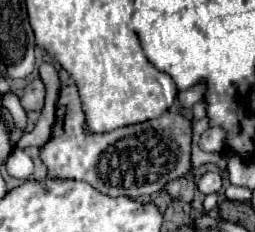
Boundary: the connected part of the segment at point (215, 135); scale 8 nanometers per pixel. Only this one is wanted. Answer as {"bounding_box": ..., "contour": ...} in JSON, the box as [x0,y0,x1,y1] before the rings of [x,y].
{"bounding_box":[198,126,226,152],"contour":[[[212,126],[208,128],[202,136],[198,146],[204,152],[224,152],[226,150],[226,130],[220,126]]]}

